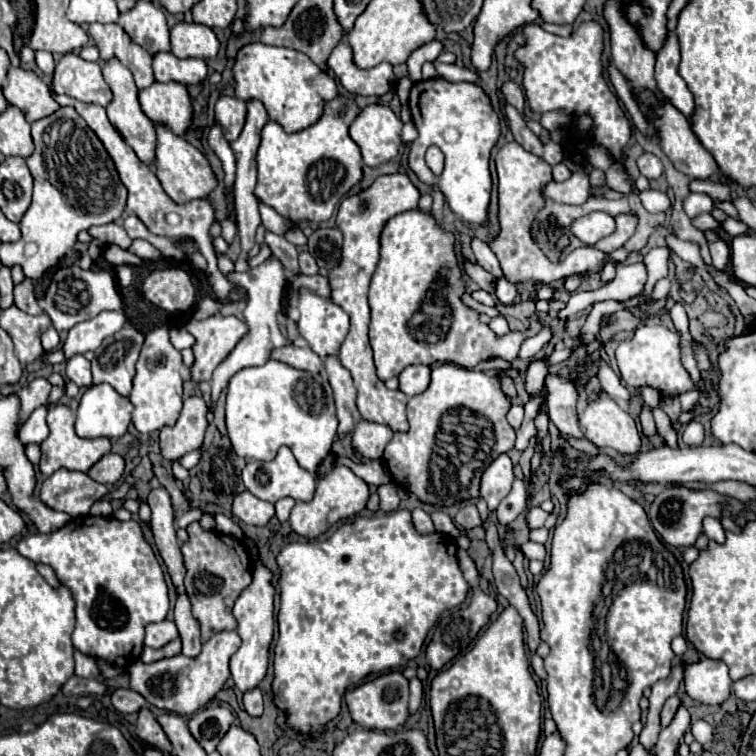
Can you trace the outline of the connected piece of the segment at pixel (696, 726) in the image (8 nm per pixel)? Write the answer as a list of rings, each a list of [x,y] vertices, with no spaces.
[[[696,721],[696,723],[692,723],[692,735],[694,735],[694,739],[698,741],[698,743],[706,743],[706,741],[710,741],[712,739],[712,727],[706,723],[706,721]]]

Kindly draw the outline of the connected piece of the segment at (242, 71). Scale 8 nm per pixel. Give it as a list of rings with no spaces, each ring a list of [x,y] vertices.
[[[260,41],[248,43],[238,51],[232,75],[236,81],[236,97],[242,101],[258,99],[266,107],[268,119],[282,125],[286,133],[296,133],[314,125],[320,119],[324,105],[338,97],[336,79],[328,71],[322,75],[322,67],[306,59],[306,55],[288,47],[270,47]]]

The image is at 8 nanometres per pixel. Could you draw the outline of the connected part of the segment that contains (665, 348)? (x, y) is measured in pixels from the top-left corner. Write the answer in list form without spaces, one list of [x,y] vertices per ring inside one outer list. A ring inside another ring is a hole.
[[[642,325],[634,331],[632,341],[624,341],[616,349],[616,361],[620,367],[622,383],[630,387],[642,387],[642,385],[652,385],[660,389],[664,395],[680,395],[692,387],[706,387],[704,381],[694,385],[684,371],[680,363],[680,337],[674,329],[668,329],[664,325]]]

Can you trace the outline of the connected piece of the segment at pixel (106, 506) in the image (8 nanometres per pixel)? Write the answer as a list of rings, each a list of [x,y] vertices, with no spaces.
[[[102,499],[92,505],[89,514],[98,515],[98,517],[108,517],[108,515],[113,514],[113,508],[108,500]]]

